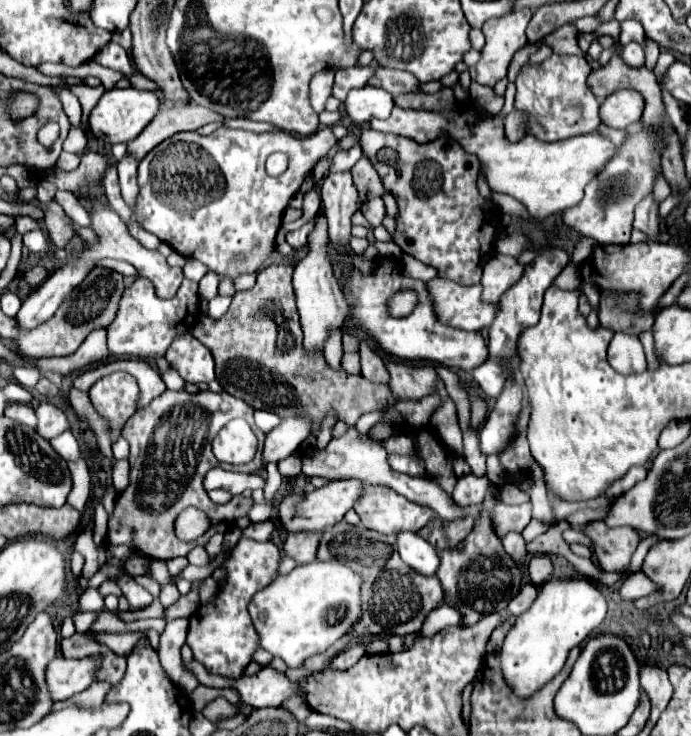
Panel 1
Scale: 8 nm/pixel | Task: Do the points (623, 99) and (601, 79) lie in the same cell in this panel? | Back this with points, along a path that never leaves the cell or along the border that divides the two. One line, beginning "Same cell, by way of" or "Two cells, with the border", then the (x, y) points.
Two cells, with the border (601, 103), (610, 94), (618, 90), (630, 89), (639, 92), (644, 97), (645, 102), (645, 110), (639, 124)

